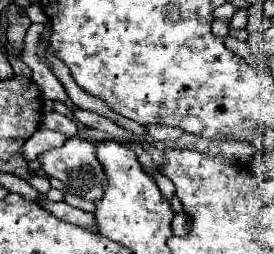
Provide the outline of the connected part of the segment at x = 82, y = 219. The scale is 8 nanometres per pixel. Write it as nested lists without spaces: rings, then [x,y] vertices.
[[[41,195],[39,201],[37,201],[43,209],[47,209],[49,213],[69,221],[69,223],[75,223],[75,225],[81,225],[81,227],[87,227],[91,231],[97,231],[97,225],[93,223],[93,213],[87,213],[87,211],[81,211],[81,209],[75,209],[71,205],[67,205],[65,201],[63,203],[55,203],[55,201],[49,201],[47,195]]]

